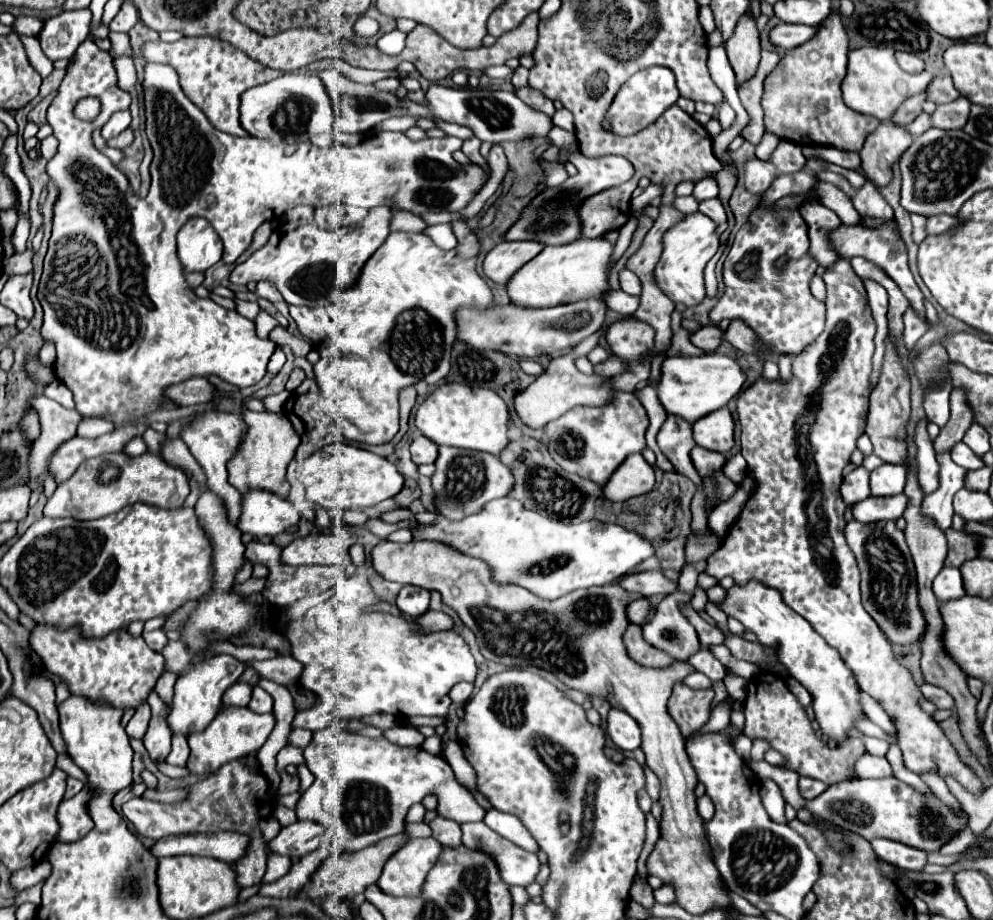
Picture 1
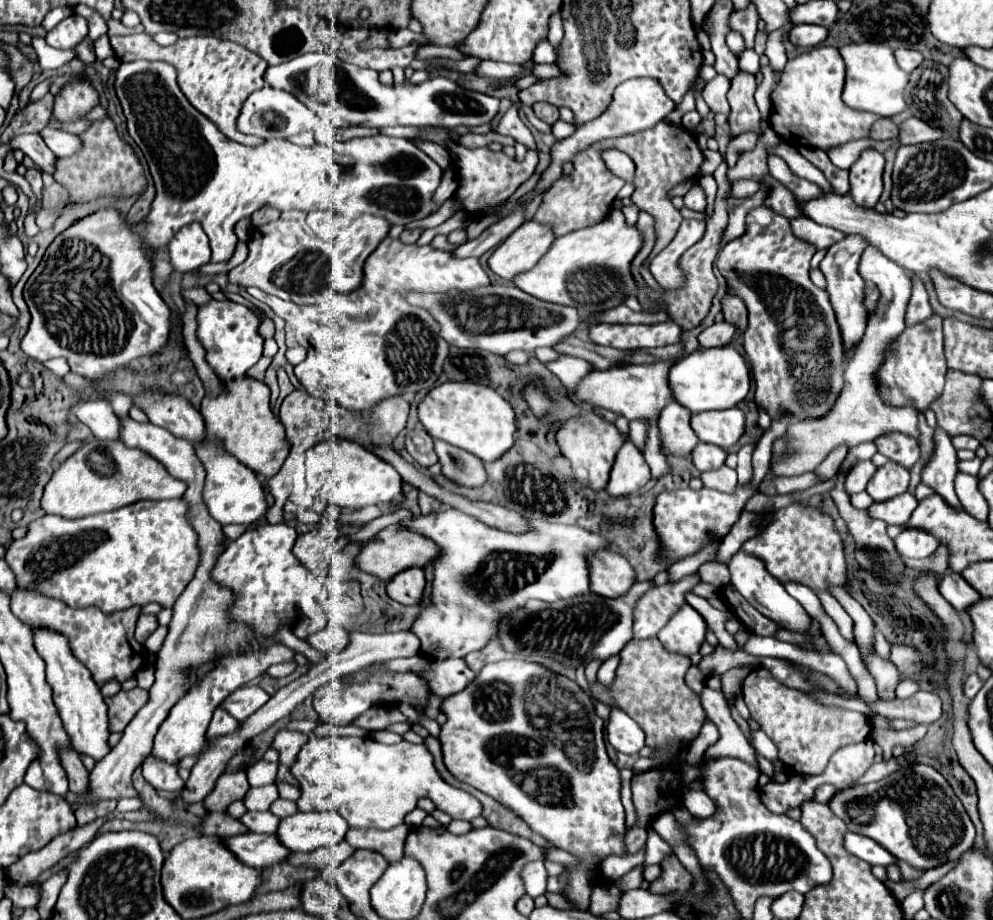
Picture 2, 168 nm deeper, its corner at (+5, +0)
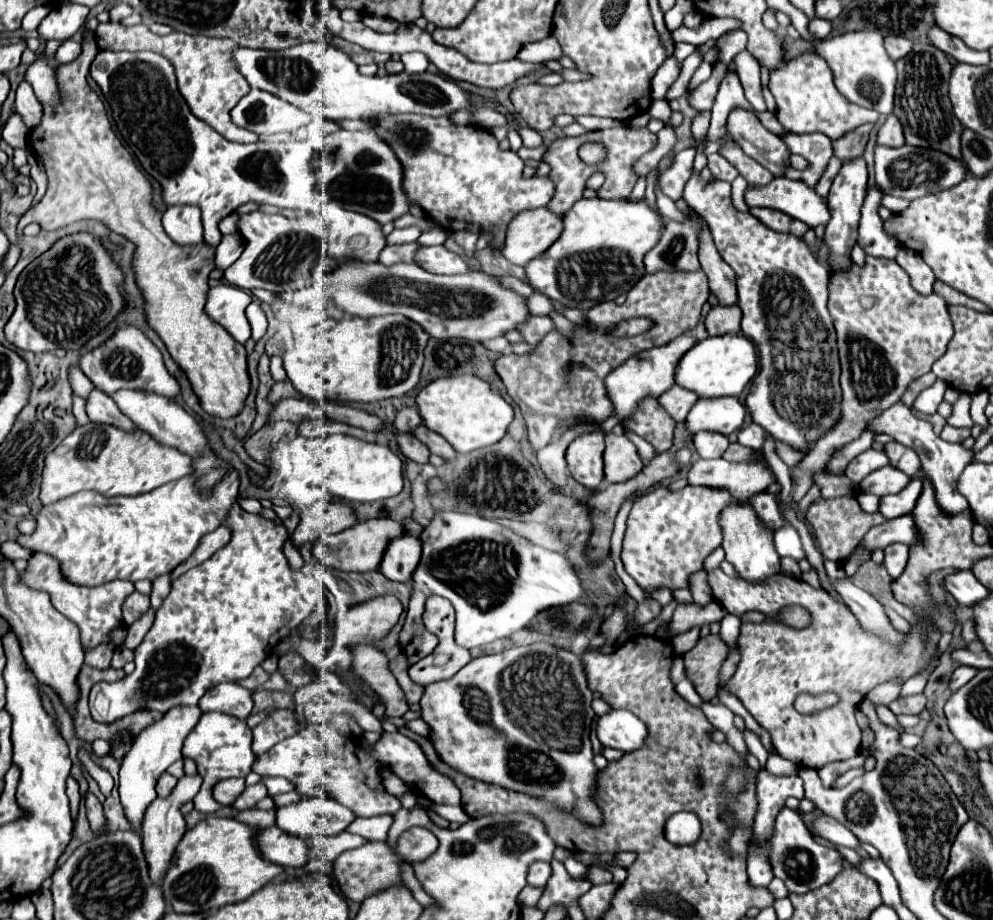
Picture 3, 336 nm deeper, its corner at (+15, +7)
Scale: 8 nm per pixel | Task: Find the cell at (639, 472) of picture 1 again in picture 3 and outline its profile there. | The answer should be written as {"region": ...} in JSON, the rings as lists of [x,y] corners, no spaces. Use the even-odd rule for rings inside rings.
{"region":[[[613,432],[605,434],[605,482],[625,482],[643,470],[643,462],[637,448],[627,436],[617,436]]]}

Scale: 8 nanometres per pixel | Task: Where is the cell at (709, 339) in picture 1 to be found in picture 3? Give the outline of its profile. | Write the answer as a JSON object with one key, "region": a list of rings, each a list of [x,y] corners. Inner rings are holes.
{"region":[[[713,306],[705,318],[705,330],[709,336],[737,334],[741,324],[741,308],[735,306]]]}

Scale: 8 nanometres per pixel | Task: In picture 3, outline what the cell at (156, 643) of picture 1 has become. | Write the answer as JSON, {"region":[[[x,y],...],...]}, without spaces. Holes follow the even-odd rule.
{"region":[[[137,592],[133,596],[129,596],[125,600],[125,606],[123,606],[123,620],[125,620],[125,626],[131,626],[135,620],[139,620],[145,612],[149,610],[149,596]]]}

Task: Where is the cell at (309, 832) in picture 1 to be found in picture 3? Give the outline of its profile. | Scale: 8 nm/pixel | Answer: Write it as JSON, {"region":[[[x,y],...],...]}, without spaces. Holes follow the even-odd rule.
{"region":[[[303,798],[295,804],[277,808],[275,824],[297,838],[335,836],[353,820],[353,812],[331,798]]]}

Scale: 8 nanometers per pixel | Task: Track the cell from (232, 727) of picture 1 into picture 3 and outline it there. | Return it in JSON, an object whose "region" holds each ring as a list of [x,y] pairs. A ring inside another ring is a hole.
{"region":[[[193,774],[193,776],[183,776],[177,786],[173,788],[173,792],[167,796],[167,798],[155,798],[147,812],[145,812],[145,820],[143,820],[143,846],[145,846],[145,858],[149,862],[149,874],[153,878],[153,882],[159,886],[161,882],[161,876],[165,872],[165,868],[169,866],[171,862],[171,856],[173,856],[173,850],[177,846],[177,842],[181,840],[183,832],[185,832],[185,818],[183,818],[183,812],[181,812],[181,806],[189,800],[195,798],[195,794],[199,792],[203,784],[203,778],[199,774]]]}

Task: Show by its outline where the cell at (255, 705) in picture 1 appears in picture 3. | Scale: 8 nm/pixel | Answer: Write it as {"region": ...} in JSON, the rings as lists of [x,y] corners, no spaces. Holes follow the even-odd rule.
{"region":[[[223,682],[213,686],[201,700],[201,712],[223,712],[235,718],[247,718],[253,710],[253,692],[237,682]]]}

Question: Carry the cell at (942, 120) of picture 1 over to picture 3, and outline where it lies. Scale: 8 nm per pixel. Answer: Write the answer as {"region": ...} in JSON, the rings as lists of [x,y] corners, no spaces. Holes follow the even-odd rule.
{"region":[[[895,114],[887,116],[887,122],[879,130],[877,144],[883,144],[883,146],[903,146],[905,144],[903,126],[901,126],[901,122],[899,122],[899,118]]]}

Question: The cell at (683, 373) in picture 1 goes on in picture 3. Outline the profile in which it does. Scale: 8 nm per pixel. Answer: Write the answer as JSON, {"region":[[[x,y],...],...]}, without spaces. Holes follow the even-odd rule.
{"region":[[[743,334],[715,336],[697,342],[677,364],[675,384],[693,390],[699,398],[721,398],[721,396],[739,396],[743,388],[751,382],[757,372],[757,354],[755,346]]]}

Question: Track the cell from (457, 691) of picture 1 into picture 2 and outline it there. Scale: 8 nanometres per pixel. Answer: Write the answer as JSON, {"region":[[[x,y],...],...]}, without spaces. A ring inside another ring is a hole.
{"region":[[[409,657],[409,659],[391,659],[383,667],[389,671],[419,673],[425,681],[429,681],[431,693],[439,697],[453,695],[465,689],[475,679],[475,673],[467,667],[465,659],[425,661],[419,657]]]}

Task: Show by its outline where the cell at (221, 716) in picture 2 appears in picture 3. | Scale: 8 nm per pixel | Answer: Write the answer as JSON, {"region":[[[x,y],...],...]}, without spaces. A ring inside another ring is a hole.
{"region":[[[221,712],[201,714],[197,726],[185,738],[183,756],[193,758],[197,762],[197,772],[203,776],[203,786],[201,786],[199,794],[193,798],[195,810],[199,810],[203,814],[213,814],[213,812],[221,810],[223,806],[219,802],[215,802],[215,798],[211,796],[211,786],[223,778],[233,778],[233,776],[245,778],[251,772],[251,766],[255,762],[255,754],[251,750],[251,728],[243,720],[221,714]]]}

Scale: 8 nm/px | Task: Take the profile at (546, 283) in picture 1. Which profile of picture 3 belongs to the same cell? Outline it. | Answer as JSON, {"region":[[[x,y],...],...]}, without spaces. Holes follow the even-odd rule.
{"region":[[[583,198],[565,214],[561,236],[543,254],[527,262],[527,284],[565,308],[589,310],[599,302],[615,300],[619,294],[631,290],[645,274],[643,254],[657,244],[663,226],[659,214],[655,214],[645,200]]]}

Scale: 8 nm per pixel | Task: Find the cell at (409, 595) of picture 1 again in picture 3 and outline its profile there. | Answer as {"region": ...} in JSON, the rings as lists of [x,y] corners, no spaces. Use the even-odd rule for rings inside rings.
{"region":[[[403,534],[393,540],[381,560],[379,572],[391,582],[409,582],[421,558],[421,540],[417,536]]]}

